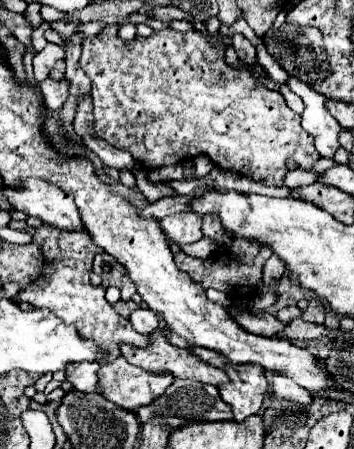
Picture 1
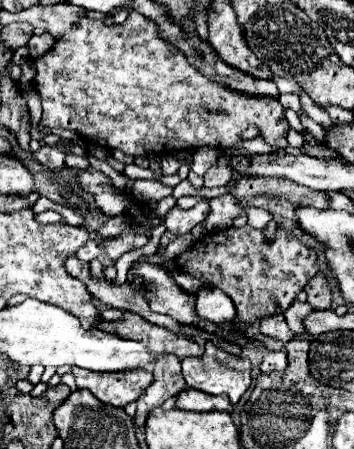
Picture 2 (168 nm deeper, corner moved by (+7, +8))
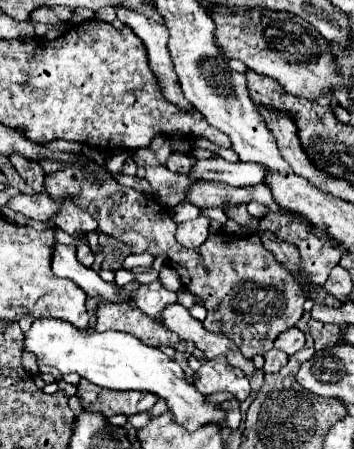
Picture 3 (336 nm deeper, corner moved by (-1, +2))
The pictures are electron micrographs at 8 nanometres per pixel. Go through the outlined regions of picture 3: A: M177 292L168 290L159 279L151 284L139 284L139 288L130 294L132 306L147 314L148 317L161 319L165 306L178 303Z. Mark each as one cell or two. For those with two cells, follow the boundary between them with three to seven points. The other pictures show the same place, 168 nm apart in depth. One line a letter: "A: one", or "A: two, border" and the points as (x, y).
A: one

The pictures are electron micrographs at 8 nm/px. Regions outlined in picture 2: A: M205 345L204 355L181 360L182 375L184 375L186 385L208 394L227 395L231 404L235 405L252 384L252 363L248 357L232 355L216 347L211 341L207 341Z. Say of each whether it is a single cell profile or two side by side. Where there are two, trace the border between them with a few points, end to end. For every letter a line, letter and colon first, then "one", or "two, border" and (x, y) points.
A: one

